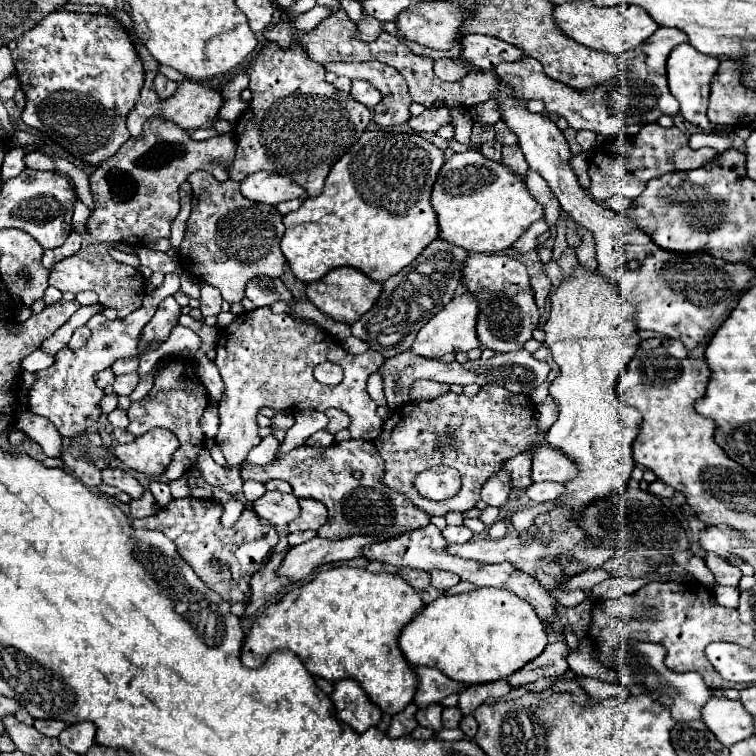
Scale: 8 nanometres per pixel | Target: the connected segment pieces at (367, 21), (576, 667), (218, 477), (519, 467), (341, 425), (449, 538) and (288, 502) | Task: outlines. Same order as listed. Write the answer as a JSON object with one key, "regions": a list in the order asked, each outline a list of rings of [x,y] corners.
{"regions":[[[[363,14],[361,21],[358,22],[358,38],[362,40],[374,40],[382,32],[382,22]]],[[[580,638],[578,648],[570,650],[568,656],[568,664],[576,674],[584,674],[584,676],[592,676],[598,678],[602,682],[610,682],[610,684],[620,684],[618,676],[614,670],[608,670],[606,666],[602,666],[600,662],[596,662],[594,658],[594,646],[590,644],[590,638]]],[[[204,450],[197,458],[196,466],[199,467],[203,478],[208,486],[220,488],[226,494],[238,494],[242,492],[242,478],[240,478],[240,466],[234,468],[222,468],[218,466],[208,450]]],[[[542,444],[530,446],[530,448],[526,448],[524,452],[520,452],[518,456],[514,456],[506,462],[506,470],[512,476],[512,486],[514,488],[528,488],[532,484],[532,476],[530,476],[530,472],[532,472],[530,470],[532,468],[532,454],[538,446],[542,446]]],[[[330,408],[326,414],[330,418],[330,424],[328,424],[326,430],[332,432],[332,434],[336,434],[336,432],[340,432],[340,430],[350,426],[350,416],[346,416],[346,412],[342,412],[338,408]]],[[[446,526],[442,530],[442,536],[446,542],[456,542],[456,544],[462,544],[462,542],[468,542],[472,540],[472,532],[466,528],[466,526]]],[[[264,492],[264,496],[254,502],[254,512],[278,528],[290,524],[300,514],[300,504],[294,494]]]]}

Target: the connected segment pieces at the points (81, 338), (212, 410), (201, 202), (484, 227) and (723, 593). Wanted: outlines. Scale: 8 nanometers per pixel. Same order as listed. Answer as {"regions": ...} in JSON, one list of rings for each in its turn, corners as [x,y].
{"regions":[[[[80,326],[80,328],[74,330],[74,334],[72,334],[70,342],[68,342],[68,348],[70,350],[78,350],[88,342],[88,338],[90,338],[90,330],[86,326]]],[[[212,404],[210,408],[206,408],[206,412],[204,412],[204,416],[202,416],[202,432],[206,434],[206,438],[216,438],[218,424],[220,424],[218,406]]],[[[194,172],[188,182],[192,184],[192,214],[186,222],[186,236],[178,248],[178,258],[186,274],[196,276],[202,282],[208,282],[216,286],[222,292],[222,298],[226,302],[240,302],[244,298],[244,288],[250,280],[258,276],[268,278],[280,278],[286,270],[286,258],[280,250],[280,240],[284,234],[284,222],[282,214],[276,210],[276,206],[250,202],[240,194],[240,184],[234,180],[218,182],[210,172]]],[[[476,150],[452,154],[444,162],[432,190],[432,206],[438,214],[440,238],[482,254],[506,250],[530,224],[544,218],[544,206],[534,200],[526,182],[502,162],[492,162]]],[[[716,586],[714,588],[714,598],[718,604],[728,606],[728,608],[736,608],[738,606],[738,588],[730,588],[730,586]]]]}

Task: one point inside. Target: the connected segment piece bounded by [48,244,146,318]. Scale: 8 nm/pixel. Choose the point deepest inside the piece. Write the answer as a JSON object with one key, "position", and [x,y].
{"position":[119,286]}

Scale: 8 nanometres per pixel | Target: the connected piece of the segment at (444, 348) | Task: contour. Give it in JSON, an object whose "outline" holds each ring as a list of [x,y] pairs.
{"outline":[[[464,292],[460,296],[454,296],[434,318],[430,318],[422,330],[418,332],[412,350],[420,356],[430,356],[430,358],[440,358],[448,352],[468,352],[472,348],[480,346],[478,334],[476,334],[476,324],[478,324],[478,314],[480,314],[480,300],[472,292]]]}

